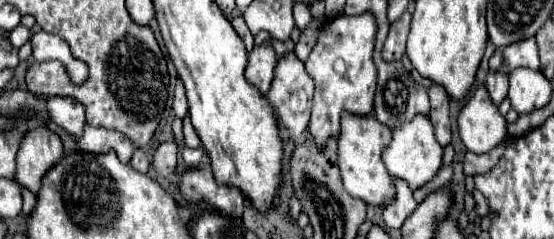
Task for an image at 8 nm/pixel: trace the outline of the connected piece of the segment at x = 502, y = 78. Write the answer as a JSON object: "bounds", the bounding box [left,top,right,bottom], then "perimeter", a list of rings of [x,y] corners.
{"bounds":[485,70,507,106],"perimeter":[[[503,70],[497,72],[489,72],[487,74],[487,82],[485,82],[491,100],[499,106],[505,98],[507,98],[507,74]]]}

